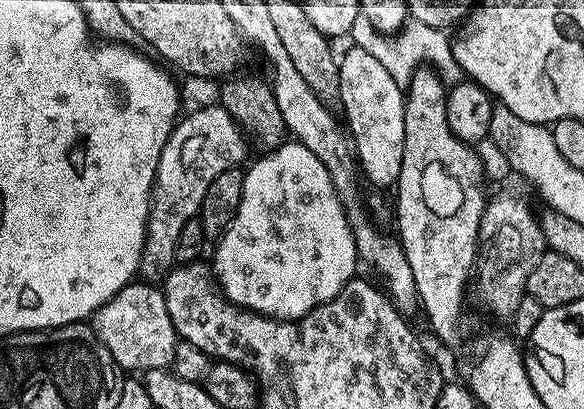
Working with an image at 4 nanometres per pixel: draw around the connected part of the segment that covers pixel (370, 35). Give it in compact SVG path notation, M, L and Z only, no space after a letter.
M361 17L357 21L353 21L349 39L354 46L365 49L367 53L373 53L373 57L377 57L377 61L381 61L381 65L385 65L389 77L393 77L393 81L397 81L399 87L406 89L411 84L415 68L420 65L434 67L440 80L447 85L454 85L464 78L463 71L453 57L451 39L447 34L446 30L408 21L395 34L383 35L377 29L373 29L373 25L367 19Z

